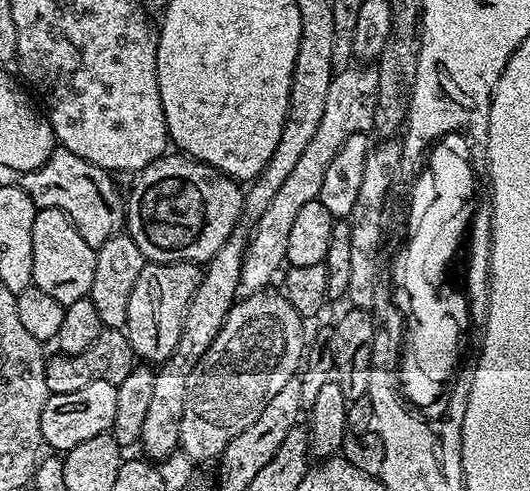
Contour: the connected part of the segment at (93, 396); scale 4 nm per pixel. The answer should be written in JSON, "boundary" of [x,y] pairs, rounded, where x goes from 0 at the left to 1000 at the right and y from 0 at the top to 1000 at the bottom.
{"boundary":[[[166,778],[166,786],[136,794],[136,802],[94,804],[83,819],[83,835],[75,835],[75,884],[81,906],[104,923],[123,925],[151,908],[151,900],[181,892],[181,884],[208,880],[219,851],[221,792],[223,784],[211,778]]]}

